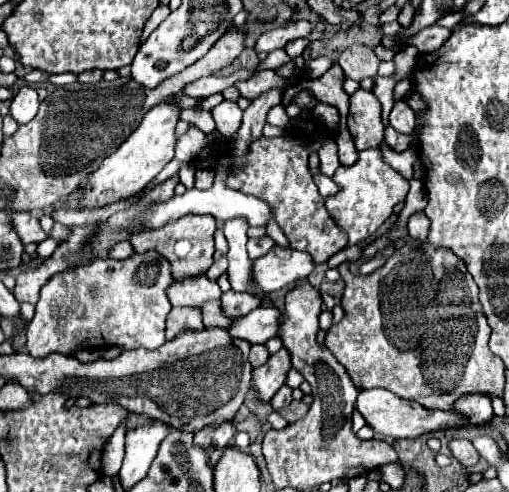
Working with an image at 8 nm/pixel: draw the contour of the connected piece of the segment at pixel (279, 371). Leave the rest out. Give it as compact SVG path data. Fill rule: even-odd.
M281 348L277 354L267 360L267 364L253 370L253 386L261 402L269 402L273 394L285 384L287 372L291 368L291 354L287 348Z

